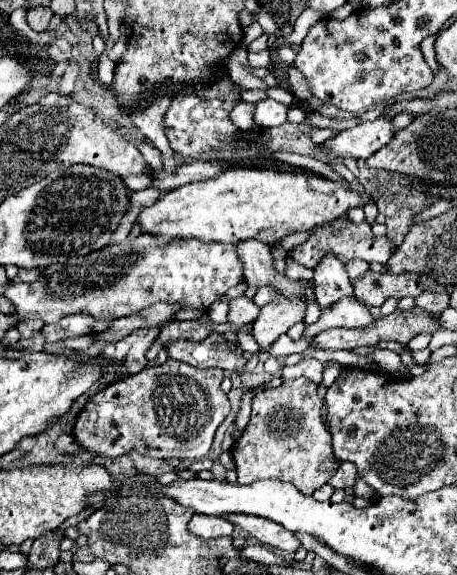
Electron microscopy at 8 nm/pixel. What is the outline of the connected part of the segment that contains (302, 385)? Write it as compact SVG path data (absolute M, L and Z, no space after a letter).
M299 377L283 381L275 389L265 389L253 397L251 421L245 427L241 439L233 445L233 459L239 485L251 485L253 481L273 477L291 481L303 495L311 495L325 485L335 471L323 473L321 463L333 459L337 467L341 461L333 455L331 435L321 419L323 401L317 395L317 385Z

